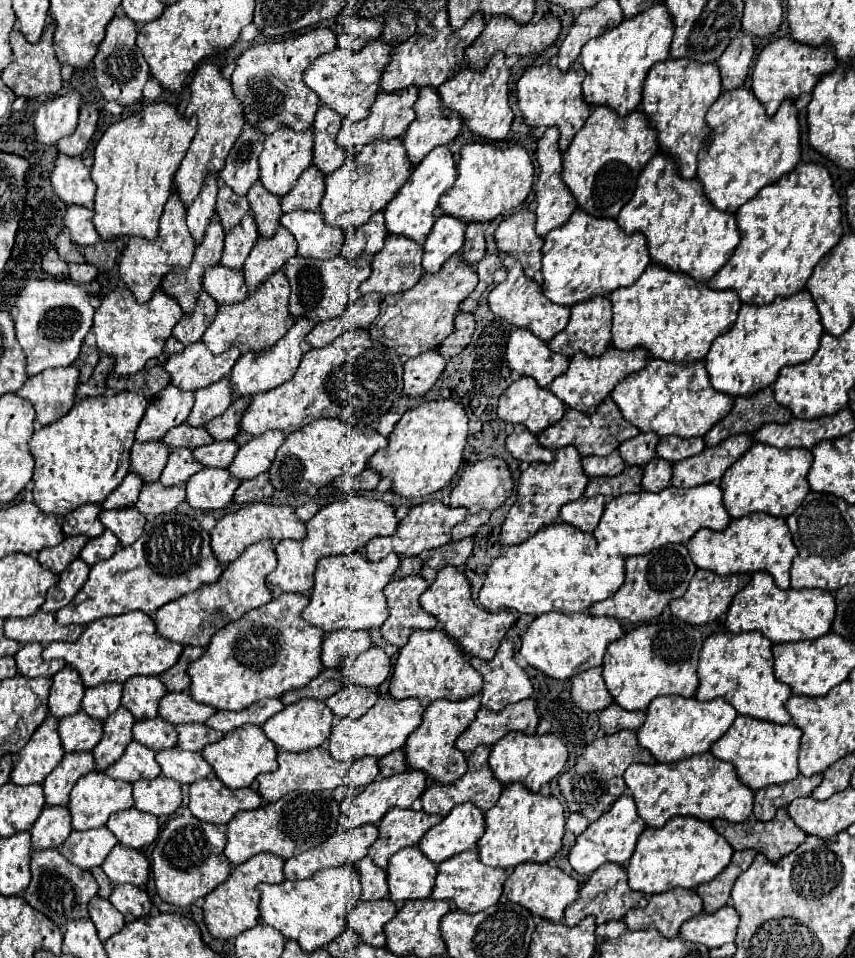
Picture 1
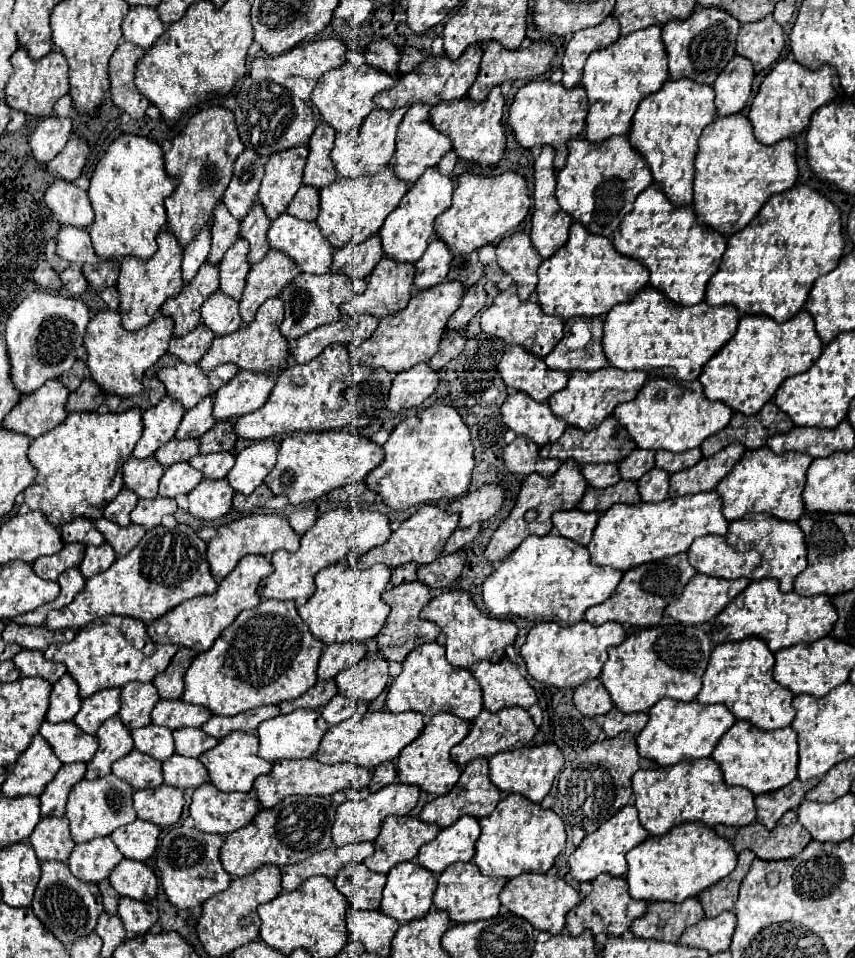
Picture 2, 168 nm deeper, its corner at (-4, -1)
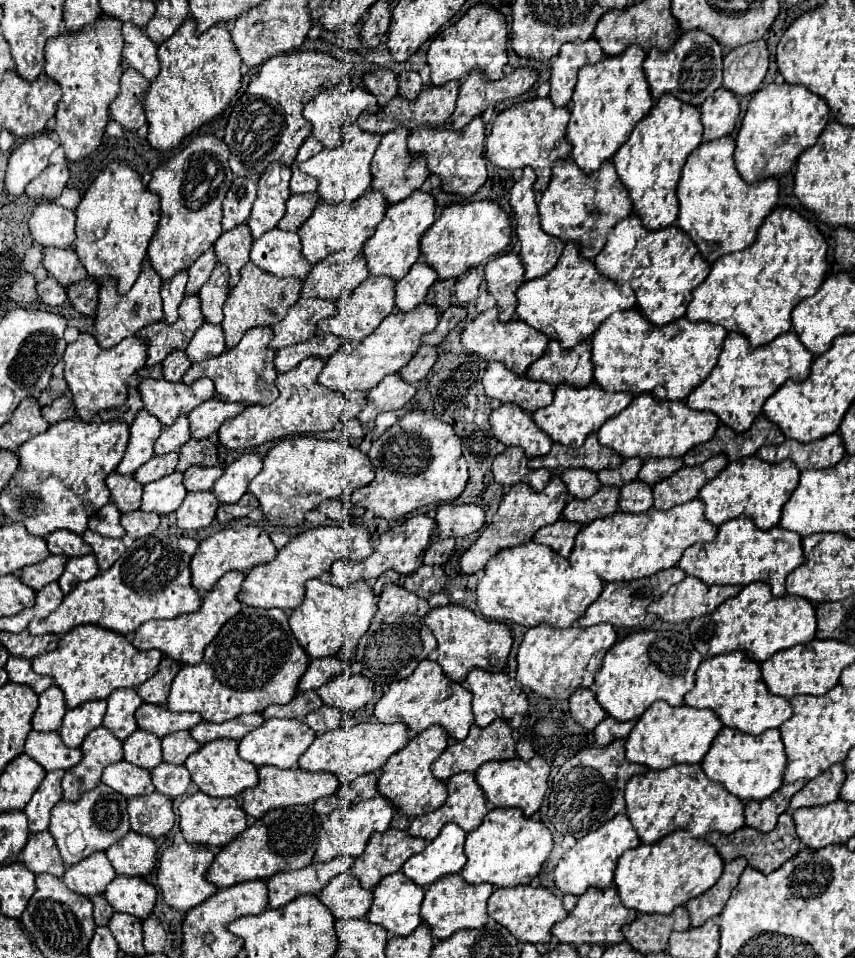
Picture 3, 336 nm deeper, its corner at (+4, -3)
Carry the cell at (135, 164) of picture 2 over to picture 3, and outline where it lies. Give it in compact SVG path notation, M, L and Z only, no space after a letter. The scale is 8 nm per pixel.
M112 162L92 186L86 190L76 208L76 240L72 250L86 268L88 276L100 282L102 278L116 280L116 290L124 296L136 282L148 244L160 222L160 200L148 192L138 172L126 164Z

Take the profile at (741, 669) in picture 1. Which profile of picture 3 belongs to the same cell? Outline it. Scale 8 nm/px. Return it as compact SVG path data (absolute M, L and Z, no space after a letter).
M726 652L702 660L696 672L696 684L686 694L686 704L692 708L708 708L722 720L724 726L748 734L762 734L770 728L780 728L784 720L792 718L790 702L768 692L760 674L760 664L748 660L742 652Z

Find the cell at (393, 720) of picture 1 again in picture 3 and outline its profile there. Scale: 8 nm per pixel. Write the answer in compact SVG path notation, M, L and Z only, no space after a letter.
M344 717L342 726L332 732L318 734L310 748L300 756L298 766L306 772L332 772L336 776L362 776L378 772L384 762L408 744L408 728L404 724L356 724L352 717Z

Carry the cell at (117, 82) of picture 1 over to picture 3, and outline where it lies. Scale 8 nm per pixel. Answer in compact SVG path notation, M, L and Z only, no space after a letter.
M126 68L120 78L120 96L110 106L110 116L124 130L138 130L146 126L146 112L142 98L148 92L150 82L134 68Z

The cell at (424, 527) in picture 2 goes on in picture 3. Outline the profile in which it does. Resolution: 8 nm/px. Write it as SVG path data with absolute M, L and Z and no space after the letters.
M416 514L404 520L402 524L394 526L392 530L384 532L376 542L374 542L374 554L362 562L352 562L352 560L340 560L330 568L330 582L340 588L348 588L350 584L358 580L376 580L380 574L386 570L396 570L402 576L408 576L416 572L416 568L422 566L422 556L428 548L430 542L436 540L436 522L428 518L426 514Z

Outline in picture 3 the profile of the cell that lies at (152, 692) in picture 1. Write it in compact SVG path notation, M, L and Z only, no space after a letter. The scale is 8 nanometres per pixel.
M120 688L112 692L112 696L106 702L108 702L108 710L104 714L104 726L118 740L126 740L138 728L134 720L134 712L142 704L142 698L136 694L134 688Z

